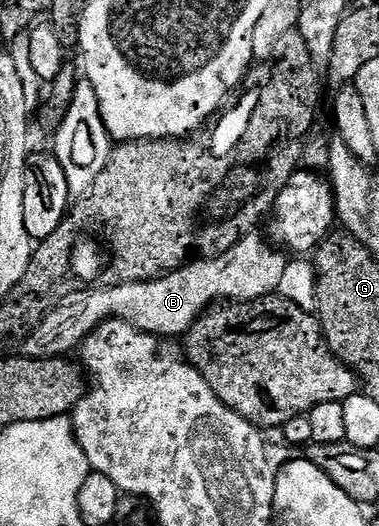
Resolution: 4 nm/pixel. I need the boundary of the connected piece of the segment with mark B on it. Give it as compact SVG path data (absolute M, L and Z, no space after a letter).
M257 232L248 234L239 244L217 258L190 261L181 269L152 278L150 282L90 290L70 298L55 307L24 339L24 357L60 358L68 355L80 347L96 326L108 322L110 318L120 318L144 334L184 336L214 304L226 300L234 303L255 302L258 298L276 295L280 291L288 259L282 251L273 251L274 247L268 241L265 243L259 235Z

